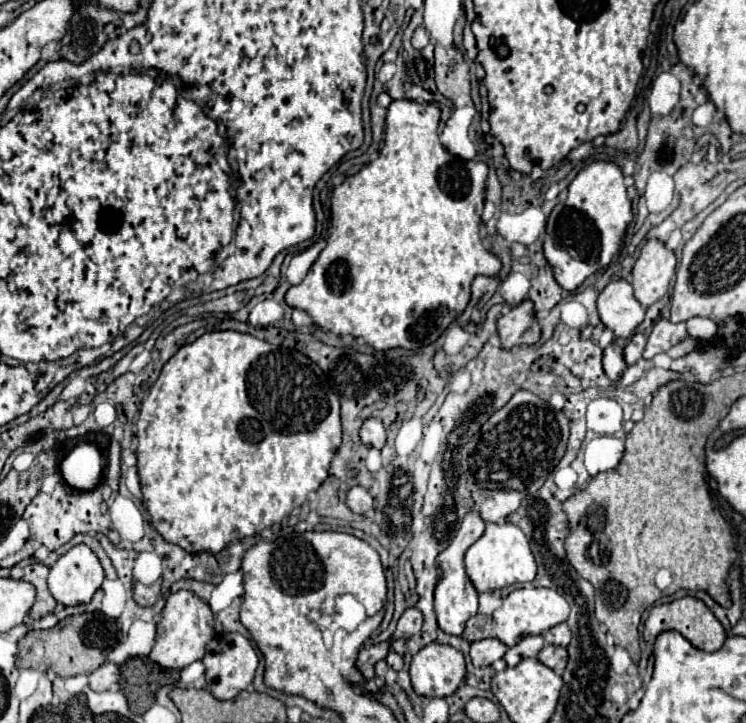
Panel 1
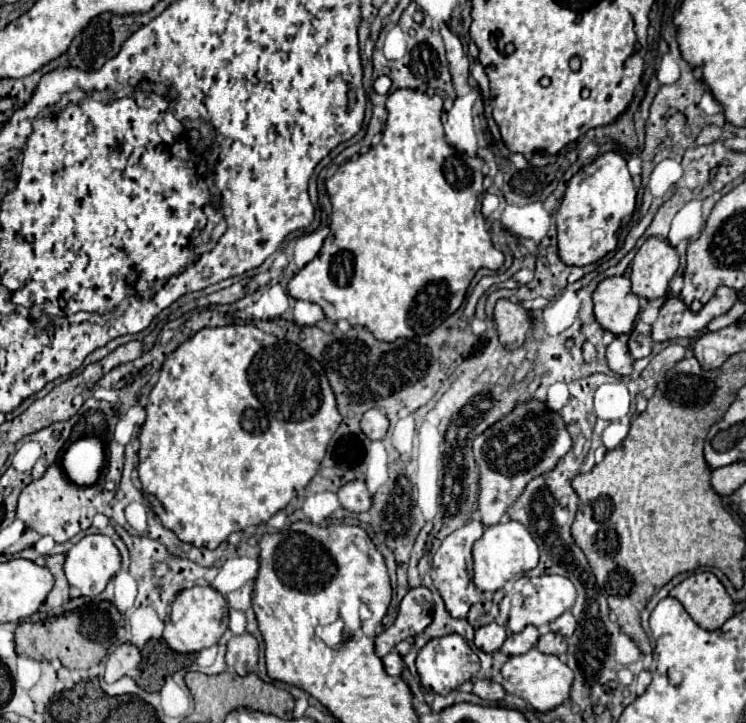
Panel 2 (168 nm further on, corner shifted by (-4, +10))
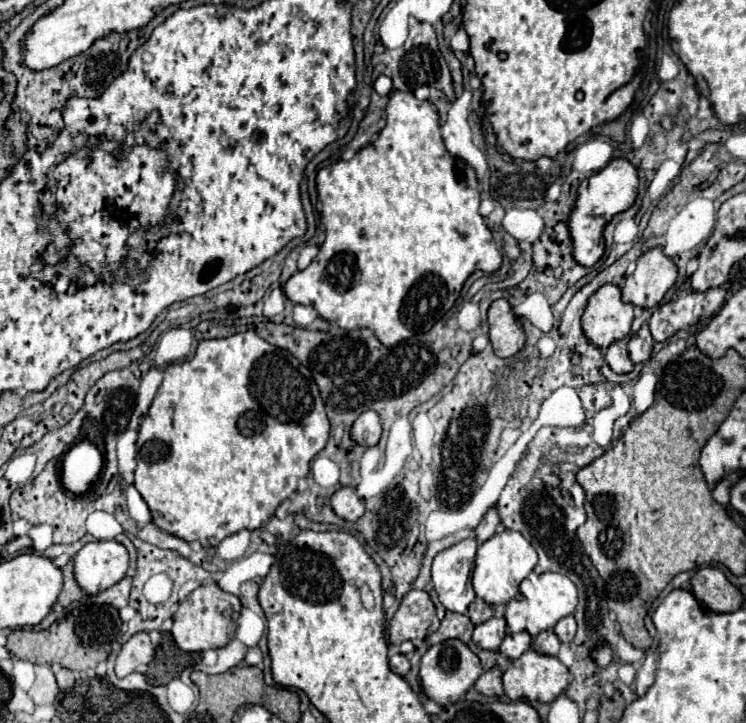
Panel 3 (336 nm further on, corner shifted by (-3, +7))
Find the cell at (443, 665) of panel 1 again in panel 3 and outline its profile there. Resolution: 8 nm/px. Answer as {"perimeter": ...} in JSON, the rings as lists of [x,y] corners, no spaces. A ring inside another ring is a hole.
{"perimeter":[[[445,640],[443,644],[435,644],[425,652],[425,656],[421,658],[419,676],[427,698],[431,698],[439,706],[445,706],[445,704],[459,702],[459,698],[475,684],[481,672],[483,672],[481,662],[467,644],[463,644],[461,640]]]}

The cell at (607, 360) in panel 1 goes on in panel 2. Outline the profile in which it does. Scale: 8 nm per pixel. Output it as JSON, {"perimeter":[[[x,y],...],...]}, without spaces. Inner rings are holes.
{"perimeter":[[[618,335],[608,347],[606,347],[606,361],[608,361],[608,367],[626,377],[632,373],[632,355],[628,353],[628,335]]]}

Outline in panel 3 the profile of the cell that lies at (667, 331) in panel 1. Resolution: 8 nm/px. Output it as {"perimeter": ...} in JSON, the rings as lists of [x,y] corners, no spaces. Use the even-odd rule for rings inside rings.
{"perimeter":[[[711,288],[707,292],[691,292],[687,296],[681,296],[677,300],[659,306],[649,320],[653,340],[665,342],[679,330],[697,324],[701,318],[713,316],[723,306],[723,300],[725,290]]]}

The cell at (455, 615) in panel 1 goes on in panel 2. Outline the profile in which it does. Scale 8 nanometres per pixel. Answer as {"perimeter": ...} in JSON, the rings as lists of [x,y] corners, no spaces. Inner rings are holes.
{"perimeter":[[[470,519],[464,527],[450,533],[434,555],[434,585],[440,591],[448,613],[456,619],[464,619],[468,615],[470,605],[480,601],[480,591],[472,581],[472,543],[480,539],[482,533],[484,533],[482,521]]]}

